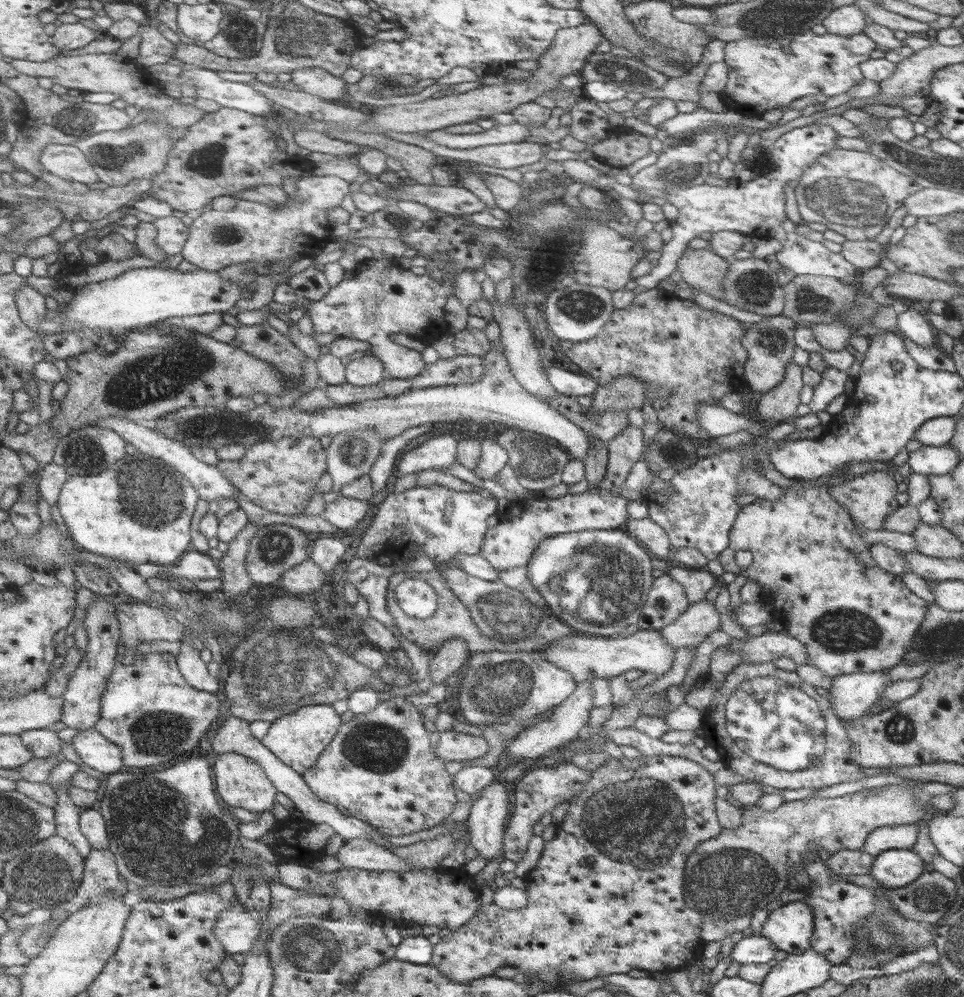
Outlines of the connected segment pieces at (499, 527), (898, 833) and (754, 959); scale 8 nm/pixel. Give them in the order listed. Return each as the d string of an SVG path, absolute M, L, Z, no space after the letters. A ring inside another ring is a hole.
M590 486L579 495L567 493L560 498L524 499L512 502L510 522L499 522L486 532L485 543L480 555L493 566L499 574L504 570L527 566L531 555L538 549L541 541L548 538L579 531L619 530L630 520L628 502L622 495L612 494L610 490Z
M894 825L877 828L869 834L862 850L872 856L889 850L912 849L917 842L919 825Z
M750 935L738 941L730 954L731 962L738 962L740 965L766 964L774 959L774 954L779 948L772 940L762 935Z

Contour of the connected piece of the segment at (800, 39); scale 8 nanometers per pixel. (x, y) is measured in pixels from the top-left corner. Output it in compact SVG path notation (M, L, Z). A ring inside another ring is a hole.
M810 32L790 36L778 42L773 38L744 38L734 40L725 44L724 63L728 65L728 82L721 97L730 110L748 116L762 116L764 113L788 107L795 99L809 97L811 95L824 94L828 97L848 93L850 88L855 87L865 80L863 74L859 72L858 66L862 62L871 59L870 54L875 50L876 44L865 35L837 36L827 33L817 35Z

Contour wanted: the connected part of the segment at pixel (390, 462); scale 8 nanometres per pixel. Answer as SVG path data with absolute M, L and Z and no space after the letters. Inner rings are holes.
M422 425L409 428L396 436L396 438L391 438L382 443L379 450L380 454L368 472L370 480L372 481L373 492L377 495L375 501L385 494L384 489L386 482L388 482L388 478L392 476L394 464L396 464L399 459L398 452L400 452L400 450L402 450L413 438L418 438L418 436L430 432L428 426L434 425Z

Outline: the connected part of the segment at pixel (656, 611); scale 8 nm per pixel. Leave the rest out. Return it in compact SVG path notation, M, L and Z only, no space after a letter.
M669 575L660 576L645 602L644 613L636 625L639 630L660 630L672 624L688 607L684 588Z

